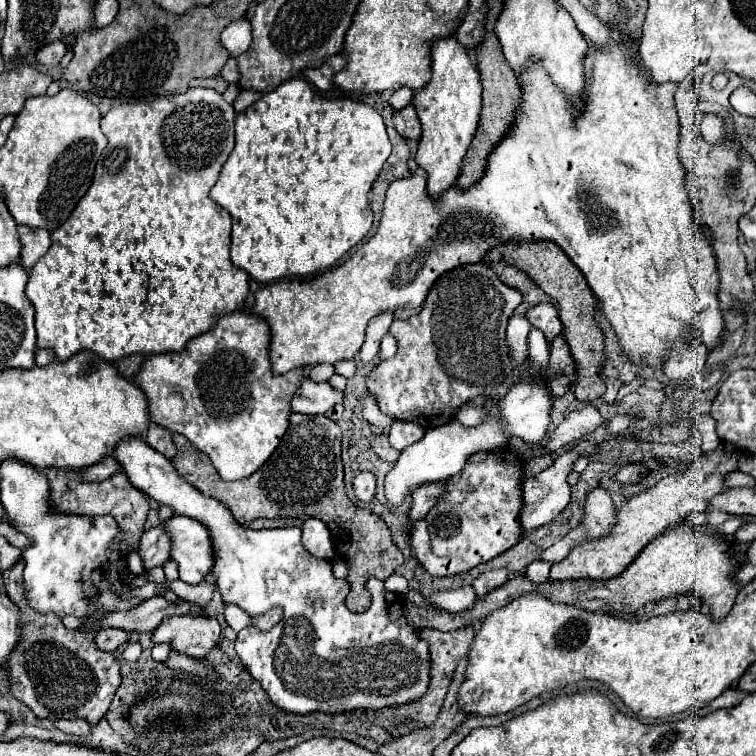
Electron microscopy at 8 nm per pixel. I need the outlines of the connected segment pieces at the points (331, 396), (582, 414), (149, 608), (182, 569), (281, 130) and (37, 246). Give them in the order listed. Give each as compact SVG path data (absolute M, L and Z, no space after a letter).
M305 377L297 395L293 397L293 413L303 415L323 415L333 405L343 403L345 393L333 389L329 383L315 383L311 377Z
M583 405L579 409L575 409L573 413L569 413L563 423L553 431L545 451L553 453L563 445L573 445L579 439L591 435L601 423L605 423L605 419L601 417L601 413L597 411L595 405Z
M151 597L129 611L117 611L101 619L89 617L83 621L83 625L87 627L97 625L97 631L105 627L119 627L131 633L143 633L143 631L153 631L157 623L161 623L165 617L183 615L183 613L201 613L201 611L203 611L201 605L189 603L185 599L179 599L179 603L169 603L163 597Z
M171 517L161 523L171 539L171 559L179 565L179 579L197 585L213 567L213 547L209 531L191 517Z
M289 79L289 81L281 83L281 87L265 93L257 103L253 103L253 107L237 113L237 117L235 117L235 147L221 169L219 181L213 185L213 189L209 193L211 199L217 205L221 205L233 219L233 235L231 235L233 265L247 271L255 281L261 281L261 283L269 283L269 281L275 281L275 279L281 279L287 275L315 275L315 273L321 273L321 271L329 269L331 265L335 265L371 229L373 211L369 207L369 191L371 191L383 163L387 161L389 153L391 153L391 143L389 143L389 137L385 131L383 117L373 107L359 103L359 101L345 99L345 97L339 97L339 99L323 97L319 91L315 91L303 79Z
M19 225L19 237L21 237L21 265L25 271L29 271L39 261L39 257L43 257L51 247L51 237L49 231L41 231L41 227L31 229L25 225Z

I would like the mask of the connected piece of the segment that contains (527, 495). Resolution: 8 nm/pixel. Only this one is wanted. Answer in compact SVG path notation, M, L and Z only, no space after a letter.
M567 449L563 455L559 455L551 467L541 471L535 477L525 479L523 483L523 509L521 509L521 527L523 533L529 533L535 527L541 527L545 523L551 523L569 503L571 499L571 485L567 483L567 475L571 473L573 463L579 459L579 453L575 449Z

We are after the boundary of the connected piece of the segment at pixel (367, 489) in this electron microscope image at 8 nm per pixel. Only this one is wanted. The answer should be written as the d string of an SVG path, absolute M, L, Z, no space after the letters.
M371 471L357 473L357 477L355 477L355 495L363 503L369 503L375 497L375 475Z

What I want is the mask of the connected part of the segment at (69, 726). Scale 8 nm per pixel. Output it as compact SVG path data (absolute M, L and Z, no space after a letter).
M57 719L57 721L53 721L53 725L65 733L75 733L75 735L87 735L91 729L91 725L87 725L83 719L75 719L75 721Z

